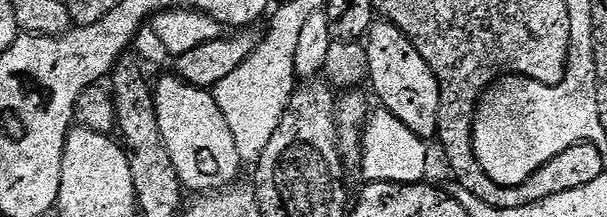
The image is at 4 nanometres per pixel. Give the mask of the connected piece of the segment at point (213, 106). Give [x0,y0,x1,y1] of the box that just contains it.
[154,73,242,193]

